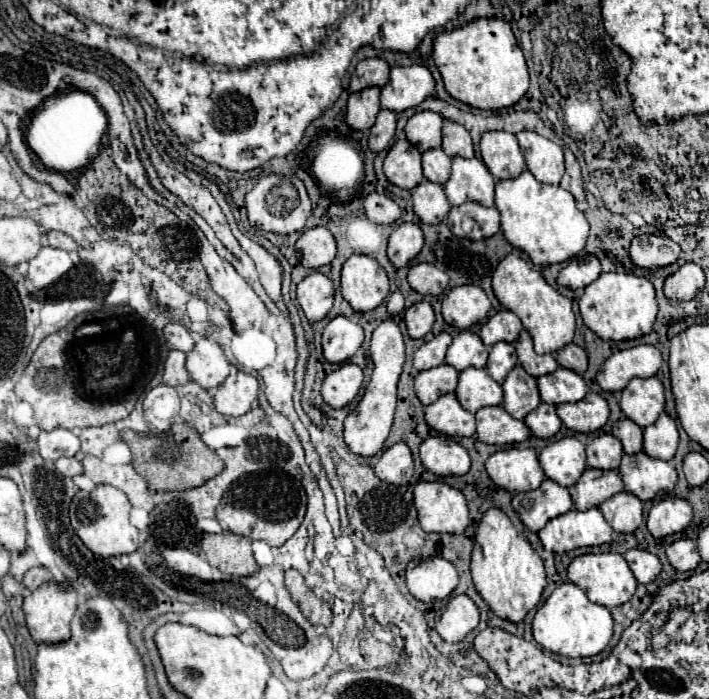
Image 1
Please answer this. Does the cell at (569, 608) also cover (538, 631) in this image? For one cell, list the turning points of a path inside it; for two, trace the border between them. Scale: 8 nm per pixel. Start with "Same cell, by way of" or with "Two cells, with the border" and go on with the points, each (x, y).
Same cell, by way of (555, 622)

